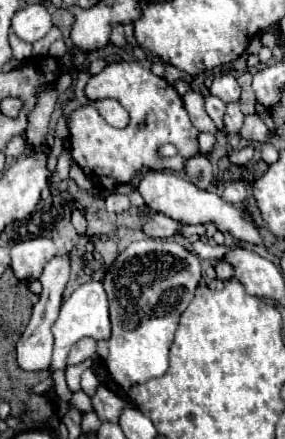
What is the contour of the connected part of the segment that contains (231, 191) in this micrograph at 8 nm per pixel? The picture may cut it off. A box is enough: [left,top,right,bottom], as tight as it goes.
[223,181,247,203]

